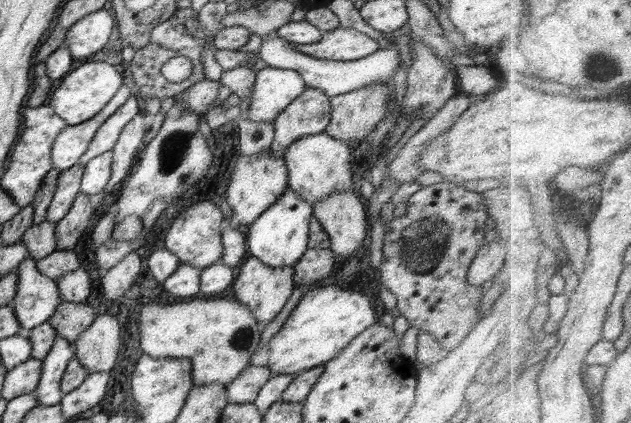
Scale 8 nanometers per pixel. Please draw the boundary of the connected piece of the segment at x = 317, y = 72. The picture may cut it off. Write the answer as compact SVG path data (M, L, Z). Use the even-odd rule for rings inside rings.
M276 31L267 34L262 37L262 47L260 48L259 58L264 60L271 68L282 68L283 70L293 70L298 72L305 81L305 84L309 88L317 88L321 90L327 97L341 96L347 94L347 92L355 92L359 88L365 88L365 86L371 83L387 83L393 85L393 76L395 70L399 66L400 56L398 47L395 45L396 49L379 49L377 52L362 58L361 60L350 60L350 61L335 61L335 60L321 60L313 58L312 56L307 56L302 52L294 49L292 45L293 42L287 42L283 40Z

